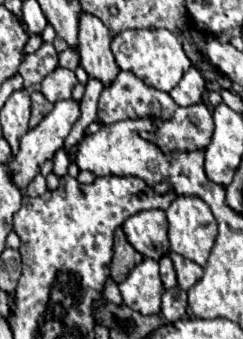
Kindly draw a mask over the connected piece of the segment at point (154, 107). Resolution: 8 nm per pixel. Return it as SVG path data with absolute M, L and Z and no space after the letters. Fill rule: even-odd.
M120 70L118 78L104 86L100 100L98 100L98 122L102 126L130 120L130 118L154 118L156 132L140 132L140 136L152 144L156 144L164 154L168 152L192 152L192 150L204 150L210 144L212 132L214 132L214 120L212 112L204 102L192 104L192 106L178 106L168 92L156 90L148 84L144 84L140 78L136 78L132 72Z

